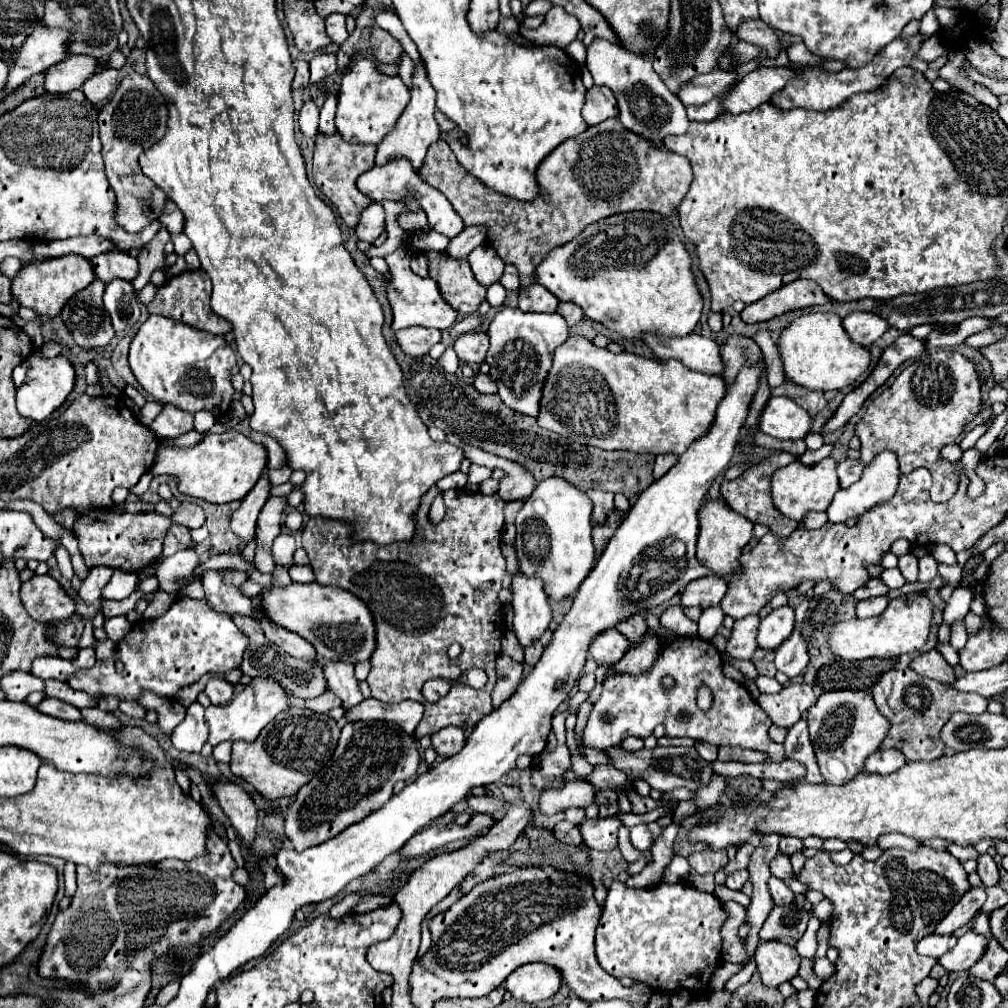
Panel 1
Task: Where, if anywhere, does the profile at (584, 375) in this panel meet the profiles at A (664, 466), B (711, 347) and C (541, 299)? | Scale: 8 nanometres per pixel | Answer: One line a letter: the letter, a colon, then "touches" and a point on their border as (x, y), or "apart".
A: touches (667, 454)
B: touches (687, 367)
C: apart

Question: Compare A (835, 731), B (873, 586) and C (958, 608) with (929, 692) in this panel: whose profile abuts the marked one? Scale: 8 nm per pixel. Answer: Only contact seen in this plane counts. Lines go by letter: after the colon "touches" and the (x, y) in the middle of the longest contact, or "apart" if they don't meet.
A: touches (882, 715)
B: apart
C: apart

